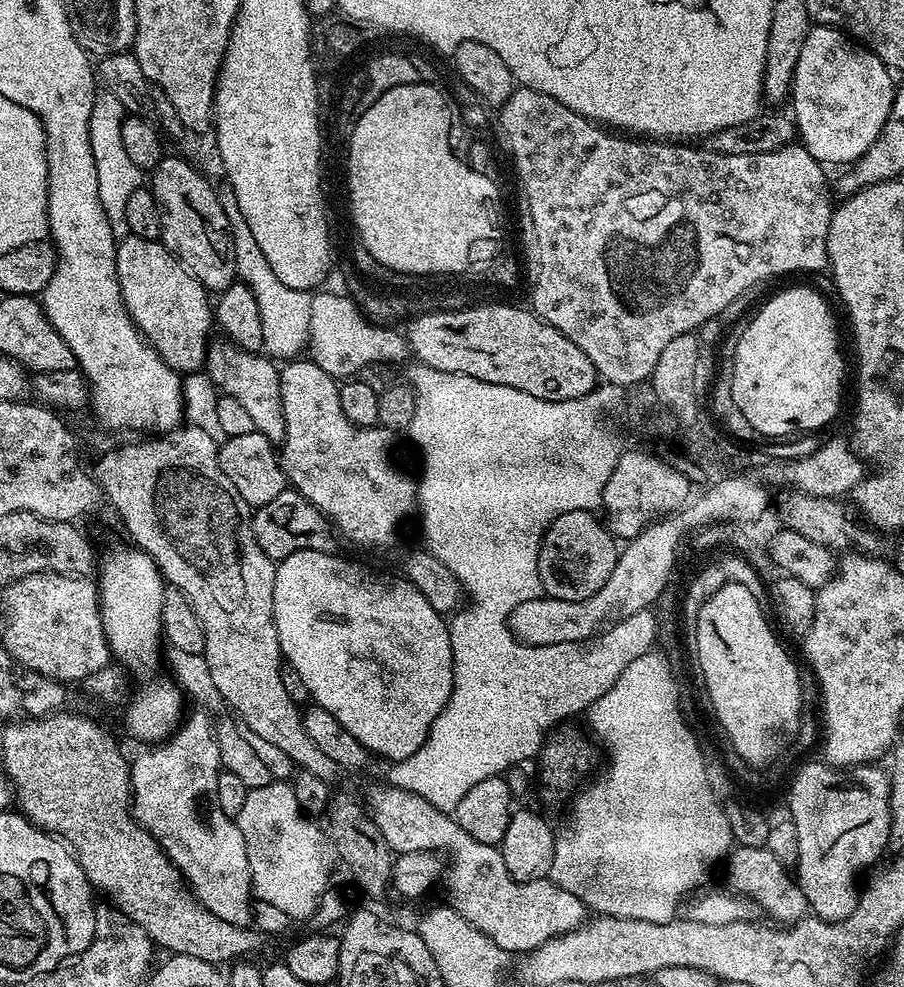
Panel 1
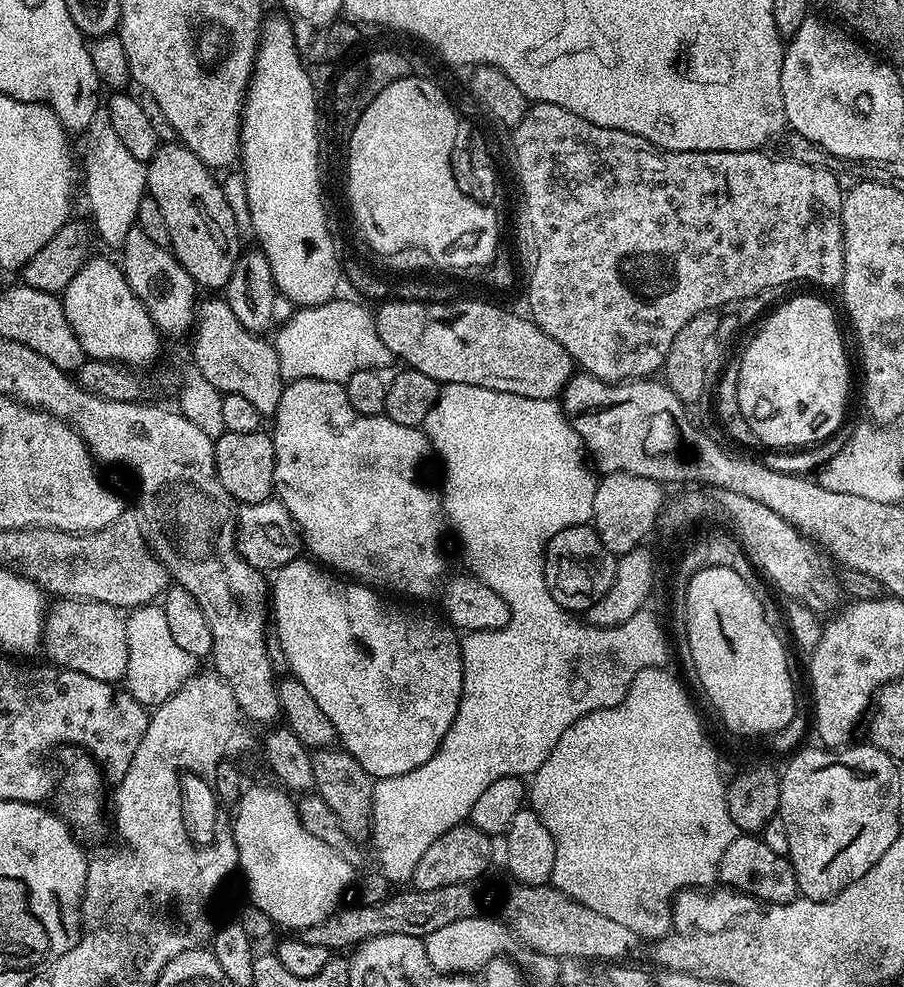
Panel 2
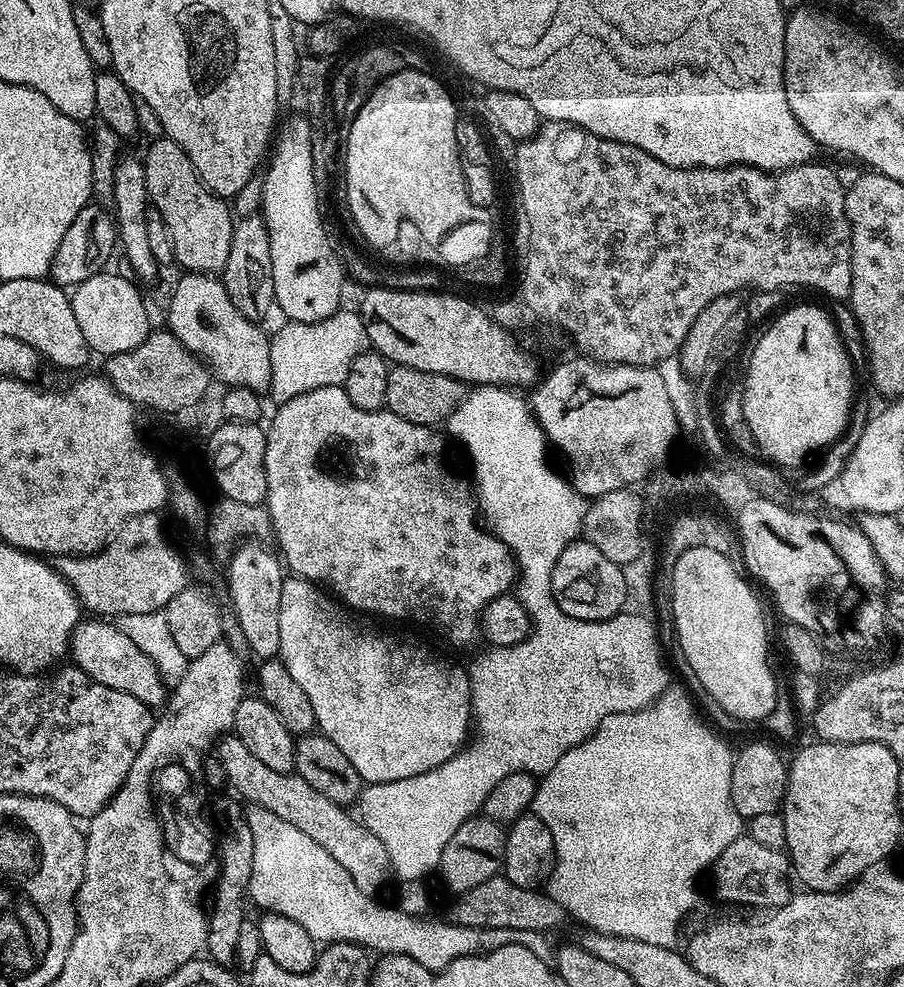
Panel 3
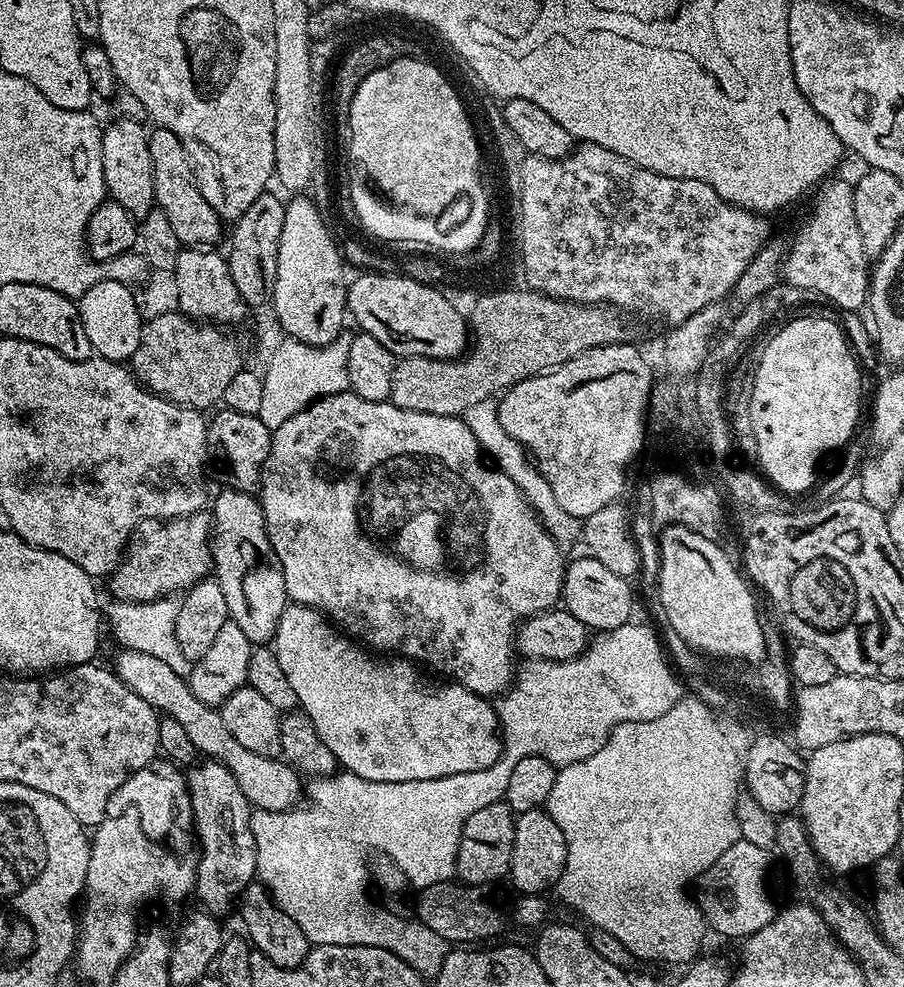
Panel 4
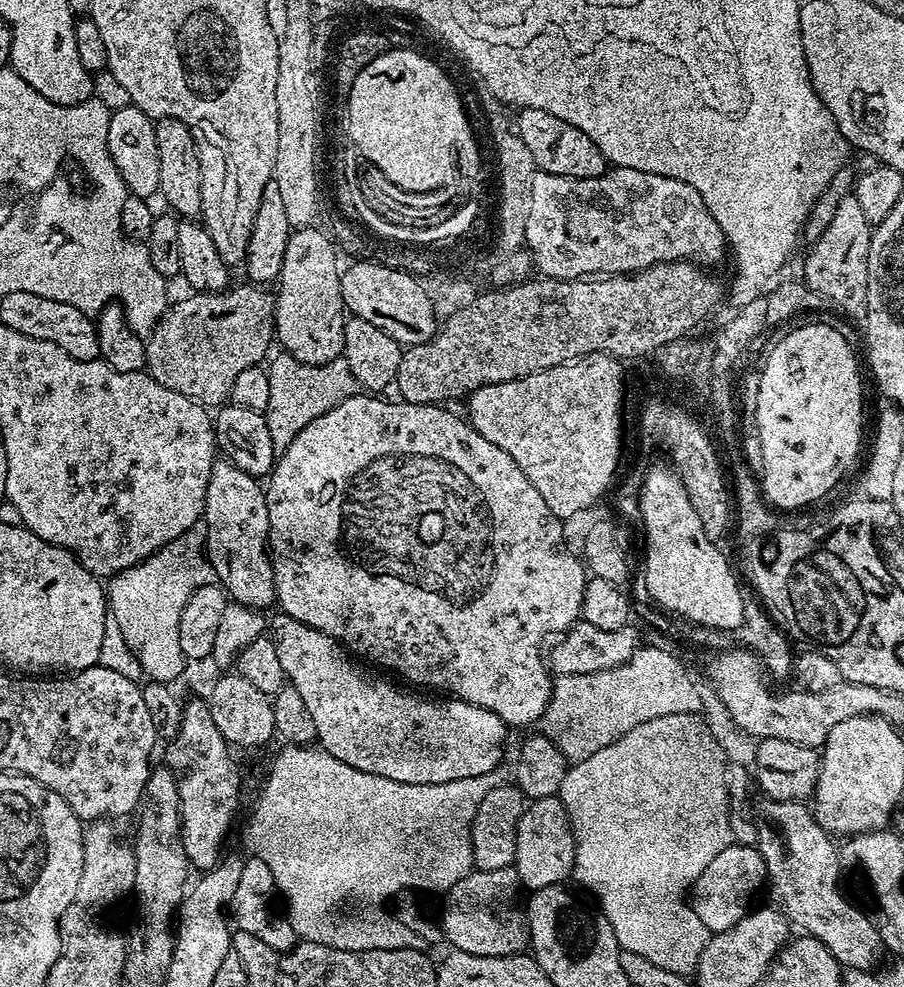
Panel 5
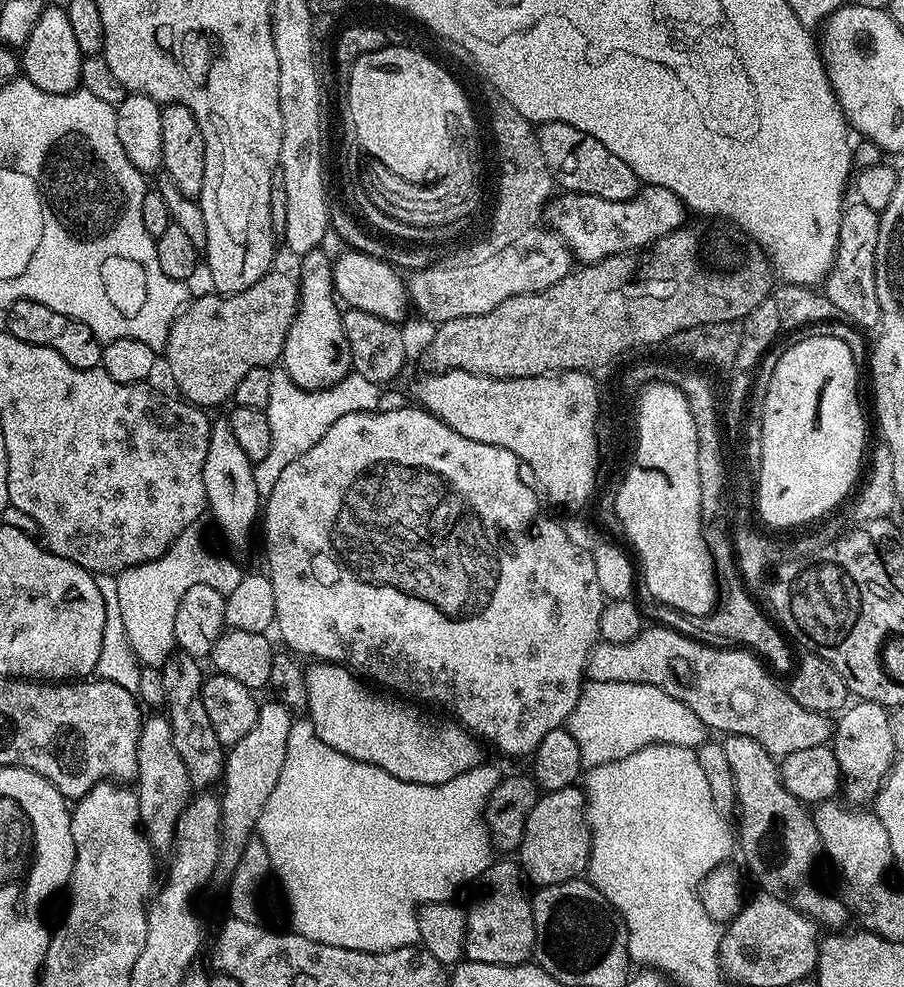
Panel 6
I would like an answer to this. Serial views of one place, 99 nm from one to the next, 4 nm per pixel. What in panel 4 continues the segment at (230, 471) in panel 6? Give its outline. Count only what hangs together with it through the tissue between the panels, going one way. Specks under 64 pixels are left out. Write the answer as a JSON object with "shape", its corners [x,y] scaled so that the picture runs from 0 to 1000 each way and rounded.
{"shape":[[[253,494],[236,506],[232,522],[235,524],[235,552],[236,574],[239,573],[237,586],[249,603],[253,627],[267,635],[268,642],[280,650],[280,653],[290,655],[298,651],[306,643],[312,622],[315,620],[320,607],[316,602],[316,590],[312,583],[311,571],[303,561],[296,545],[296,535],[293,533],[292,518],[287,506],[275,498],[259,497]]]}

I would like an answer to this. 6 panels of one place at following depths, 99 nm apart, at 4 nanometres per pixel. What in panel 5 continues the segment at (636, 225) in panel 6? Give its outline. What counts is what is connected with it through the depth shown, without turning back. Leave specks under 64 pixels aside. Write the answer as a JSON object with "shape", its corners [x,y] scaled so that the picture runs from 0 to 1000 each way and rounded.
{"shape":[[[674,169],[664,178],[657,180],[626,180],[614,178],[607,174],[594,173],[591,184],[586,188],[586,213],[582,217],[582,241],[580,242],[583,254],[586,256],[592,275],[598,281],[607,284],[639,284],[643,282],[667,282],[670,280],[689,280],[700,276],[710,276],[725,267],[738,267],[744,263],[760,263],[775,270],[788,270],[803,259],[803,244],[801,234],[790,225],[790,217],[781,213],[781,205],[777,205],[777,197],[768,193],[759,184],[750,184],[750,180],[737,180],[732,176],[715,176],[710,172],[697,172],[696,170]]]}

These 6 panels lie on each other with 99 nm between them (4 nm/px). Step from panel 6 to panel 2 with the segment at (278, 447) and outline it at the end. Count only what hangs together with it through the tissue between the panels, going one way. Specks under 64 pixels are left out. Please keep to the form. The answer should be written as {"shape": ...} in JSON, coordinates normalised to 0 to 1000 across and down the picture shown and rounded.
{"shape":[[[368,302],[358,308],[329,311],[317,325],[309,329],[310,337],[303,341],[308,359],[308,375],[315,387],[334,383],[352,383],[361,387],[379,389],[396,375],[425,375],[436,362],[427,355],[427,347],[418,342],[416,321],[402,312],[402,307]]]}

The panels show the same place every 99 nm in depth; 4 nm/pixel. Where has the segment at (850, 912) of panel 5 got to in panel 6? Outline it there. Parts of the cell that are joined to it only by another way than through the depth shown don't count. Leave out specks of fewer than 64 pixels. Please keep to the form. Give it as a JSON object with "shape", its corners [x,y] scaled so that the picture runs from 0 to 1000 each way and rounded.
{"shape":[[[824,746],[800,747],[803,769],[812,780],[812,800],[819,827],[816,863],[823,866],[832,888],[846,905],[860,908],[865,914],[878,918],[887,926],[903,933],[908,941],[930,943],[940,932],[934,913],[924,907],[915,908],[903,897],[903,874],[909,871],[909,860],[898,823],[886,815],[863,791],[860,771],[834,748]]]}

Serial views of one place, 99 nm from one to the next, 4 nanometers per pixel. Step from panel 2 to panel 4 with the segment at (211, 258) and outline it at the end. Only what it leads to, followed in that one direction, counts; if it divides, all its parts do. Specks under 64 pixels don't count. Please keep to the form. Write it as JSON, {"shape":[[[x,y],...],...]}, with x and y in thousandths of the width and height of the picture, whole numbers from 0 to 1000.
{"shape":[[[173,128],[165,133],[166,160],[170,168],[170,197],[173,210],[184,217],[192,237],[197,237],[204,249],[239,249],[243,243],[243,218],[223,201],[221,185],[217,183],[217,175],[212,169],[201,144],[197,144],[197,136],[188,136],[188,132]]]}

